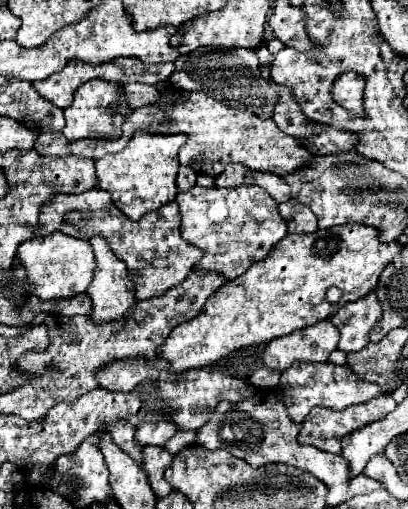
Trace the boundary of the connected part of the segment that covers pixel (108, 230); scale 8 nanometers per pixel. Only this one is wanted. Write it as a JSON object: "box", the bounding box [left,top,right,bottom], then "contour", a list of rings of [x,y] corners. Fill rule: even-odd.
{"box":[38,188,204,300],"contour":[[[92,188],[78,196],[54,196],[54,204],[50,204],[46,212],[42,212],[42,228],[38,228],[38,234],[48,236],[56,230],[82,240],[102,236],[116,258],[126,262],[130,280],[134,280],[136,296],[140,296],[140,300],[162,296],[168,288],[178,286],[188,276],[190,268],[204,256],[200,248],[194,248],[190,242],[182,240],[180,212],[176,202],[162,206],[158,212],[148,212],[146,216],[142,216],[142,220],[134,222],[126,218],[110,200],[110,194],[100,188]]]}

